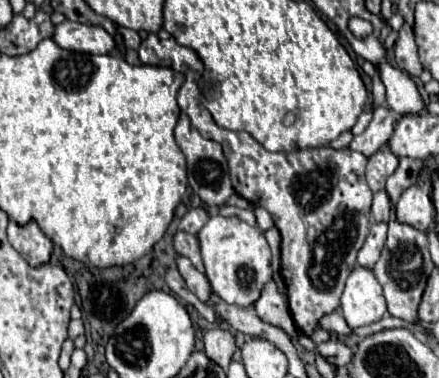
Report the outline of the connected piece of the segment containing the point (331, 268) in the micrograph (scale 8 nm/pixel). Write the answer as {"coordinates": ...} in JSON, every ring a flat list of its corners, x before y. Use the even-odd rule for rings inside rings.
{"coordinates":[[165,29,149,33,149,37,139,47,139,59,145,65,169,67,185,75,185,85,177,95,181,111,191,119,203,137,221,143,229,161,235,191,273,215,275,227,281,233,281,277,287,287,289,311,299,333,311,337,313,331,319,329,319,319,339,307,345,279,355,269,357,251,363,247,363,241,369,233,369,209,373,193,365,183,367,159,357,151,335,151,331,147,271,153,249,133,227,131,215,125,211,113,199,101,197,81,203,75,203,61,191,47,179,45],[337,217,339,225,335,225]]}

